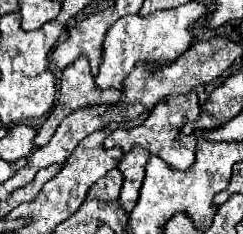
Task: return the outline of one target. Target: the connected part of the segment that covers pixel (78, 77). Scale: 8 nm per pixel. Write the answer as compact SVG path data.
M78 58L78 62L70 64L68 68L62 70L62 78L60 78L60 92L56 98L54 108L50 110L46 122L42 124L40 132L34 138L34 148L44 146L56 132L58 124L74 110L80 108L88 108L88 106L98 106L98 104L106 104L112 106L120 100L120 92L98 92L98 88L94 88L94 78L90 74L90 66L86 64L86 60Z

